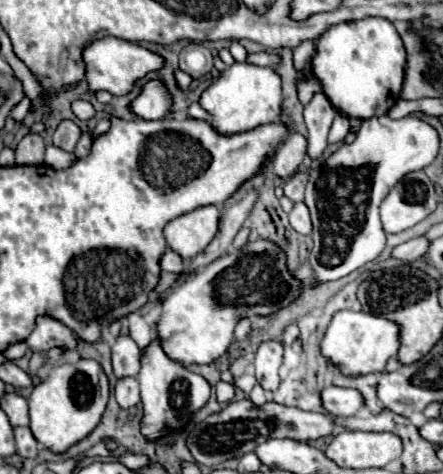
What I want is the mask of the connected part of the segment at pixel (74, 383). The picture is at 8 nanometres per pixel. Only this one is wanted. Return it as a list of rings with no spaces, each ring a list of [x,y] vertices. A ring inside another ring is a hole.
[[[77,360],[75,364],[57,366],[41,384],[33,388],[29,396],[29,428],[39,444],[55,454],[61,454],[95,430],[105,412],[107,398],[109,382],[103,368],[95,360]]]

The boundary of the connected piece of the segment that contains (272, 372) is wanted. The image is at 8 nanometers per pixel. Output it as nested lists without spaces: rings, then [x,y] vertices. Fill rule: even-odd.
[[[263,342],[255,354],[255,376],[257,382],[265,390],[277,390],[279,386],[279,366],[283,360],[283,344],[281,342]]]

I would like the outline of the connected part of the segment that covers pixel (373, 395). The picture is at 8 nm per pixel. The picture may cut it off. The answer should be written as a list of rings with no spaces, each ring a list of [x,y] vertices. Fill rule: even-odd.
[[[333,368],[333,372],[335,372],[333,384],[343,386],[343,388],[359,390],[363,400],[365,400],[365,406],[369,408],[371,414],[379,414],[383,410],[381,404],[379,404],[379,398],[377,398],[377,382],[379,382],[379,378],[375,374],[365,374],[361,378],[345,378],[343,374],[337,374],[335,368]]]

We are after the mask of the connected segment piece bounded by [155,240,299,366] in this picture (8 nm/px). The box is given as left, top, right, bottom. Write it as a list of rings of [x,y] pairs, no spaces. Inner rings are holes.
[[[255,240],[255,254],[245,246],[243,250],[237,250],[235,254],[225,254],[211,262],[209,266],[201,268],[195,276],[189,276],[183,284],[175,286],[173,292],[163,300],[161,304],[161,314],[155,322],[155,336],[161,342],[163,352],[181,364],[209,364],[217,360],[219,356],[225,354],[233,340],[233,328],[237,320],[245,316],[255,316],[255,314],[273,314],[281,310],[283,306],[291,304],[299,296],[299,282],[287,272],[285,268],[285,252],[273,242],[265,240]]]

